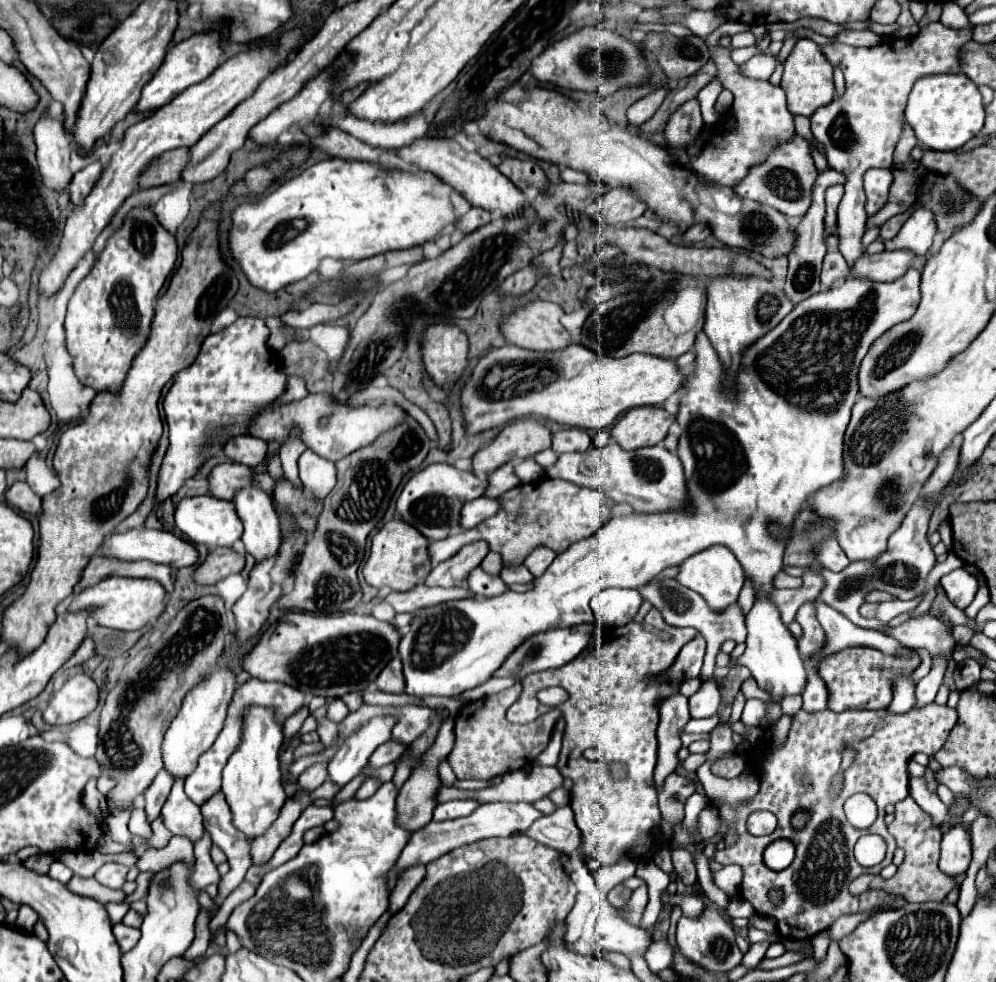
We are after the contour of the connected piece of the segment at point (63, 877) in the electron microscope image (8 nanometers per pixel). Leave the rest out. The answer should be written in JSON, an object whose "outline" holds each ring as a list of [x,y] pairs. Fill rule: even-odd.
{"outline":[[[55,860],[55,862],[51,864],[51,868],[49,868],[49,876],[53,876],[55,880],[67,884],[67,882],[71,880],[71,876],[73,876],[73,870],[67,868],[63,862],[57,862],[57,860]]]}

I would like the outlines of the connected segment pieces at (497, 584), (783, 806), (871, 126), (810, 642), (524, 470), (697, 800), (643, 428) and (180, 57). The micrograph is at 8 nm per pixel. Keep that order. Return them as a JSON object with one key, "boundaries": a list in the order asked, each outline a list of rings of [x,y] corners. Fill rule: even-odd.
{"boundaries":[[[[477,566],[473,570],[473,574],[469,574],[467,580],[469,580],[469,586],[471,586],[473,594],[477,594],[477,596],[497,596],[497,594],[507,592],[505,582],[499,576],[487,574],[481,566]]],[[[935,702],[919,710],[909,710],[901,716],[887,710],[845,710],[839,714],[831,710],[823,710],[817,714],[799,710],[793,718],[787,742],[781,748],[769,746],[761,754],[755,754],[755,750],[751,750],[751,760],[757,764],[761,760],[761,788],[749,802],[735,806],[737,838],[729,848],[715,852],[715,860],[723,866],[737,864],[743,868],[743,880],[739,886],[741,898],[745,898],[759,916],[773,918],[777,922],[777,934],[783,940],[811,940],[817,932],[827,930],[843,914],[871,912],[887,902],[895,902],[897,908],[903,906],[905,900],[901,896],[893,896],[883,890],[870,890],[854,896],[849,893],[847,886],[853,878],[891,864],[895,840],[887,832],[887,826],[883,822],[885,806],[901,802],[909,796],[907,762],[917,752],[925,752],[929,756],[935,754],[945,744],[955,722],[957,710],[939,706]],[[845,748],[855,750],[855,760],[845,770],[845,790],[839,794],[839,798],[831,798],[827,794],[827,786],[831,776],[837,774],[841,766],[841,752]],[[857,792],[869,794],[879,810],[879,816],[869,826],[869,830],[853,828],[843,814],[843,802]],[[799,808],[807,812],[811,812],[813,808],[811,820],[803,830],[795,830],[789,822]],[[755,810],[769,810],[777,816],[779,824],[773,834],[757,838],[747,832],[745,820]],[[863,834],[879,834],[885,838],[887,856],[883,864],[873,868],[863,868],[861,864],[857,864],[853,846]],[[779,838],[787,838],[793,842],[795,860],[789,868],[773,872],[763,862],[763,850]],[[773,888],[783,890],[783,902],[773,904],[769,900],[769,892]]],[[[941,22],[929,24],[921,28],[915,38],[907,40],[887,40],[873,48],[853,48],[845,44],[829,44],[821,46],[825,58],[839,66],[845,74],[845,94],[831,104],[819,108],[811,116],[811,130],[815,138],[825,144],[827,162],[833,170],[839,170],[847,176],[845,196],[839,204],[839,252],[847,260],[849,268],[853,268],[855,260],[865,254],[865,246],[861,242],[867,212],[865,212],[865,192],[863,192],[863,174],[871,166],[889,168],[895,144],[903,130],[903,110],[907,104],[907,96],[915,84],[915,80],[931,74],[947,74],[959,72],[957,54],[965,42],[971,40],[971,28],[953,30],[945,28]]],[[[807,602],[799,608],[795,620],[801,624],[803,628],[803,636],[797,640],[797,648],[799,648],[799,654],[803,660],[815,656],[823,646],[825,646],[825,630],[821,628],[821,624],[817,622],[815,618],[815,608],[813,608],[813,602]]],[[[525,458],[523,462],[515,464],[515,472],[517,476],[527,484],[527,482],[533,482],[533,480],[543,480],[545,478],[545,468],[539,466],[533,458]]],[[[693,794],[693,796],[689,796],[689,800],[685,800],[685,820],[683,820],[683,824],[689,830],[697,826],[697,816],[705,806],[707,806],[707,798],[703,794]]],[[[645,406],[629,410],[611,430],[611,438],[625,450],[655,446],[667,436],[675,416],[661,406]]],[[[213,30],[205,32],[205,34],[195,34],[195,36],[179,42],[177,46],[169,48],[169,52],[165,56],[165,62],[155,72],[151,82],[143,88],[141,100],[135,108],[143,112],[143,110],[157,110],[157,108],[165,106],[169,100],[173,100],[177,94],[181,94],[191,84],[197,84],[197,82],[205,80],[221,64],[221,56],[223,56],[221,34],[213,32]]]]}

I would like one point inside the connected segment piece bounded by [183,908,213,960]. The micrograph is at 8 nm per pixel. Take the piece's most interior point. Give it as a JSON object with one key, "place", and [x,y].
{"place":[201,941]}

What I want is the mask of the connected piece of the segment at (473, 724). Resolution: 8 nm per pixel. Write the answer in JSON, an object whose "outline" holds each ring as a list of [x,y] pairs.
{"outline":[[[513,686],[509,690],[485,696],[471,704],[459,708],[455,716],[455,746],[447,756],[455,776],[459,780],[489,780],[495,776],[503,776],[507,772],[519,770],[533,762],[549,744],[553,726],[561,712],[549,710],[529,724],[511,724],[505,718],[507,708],[519,698],[521,686]]]}

